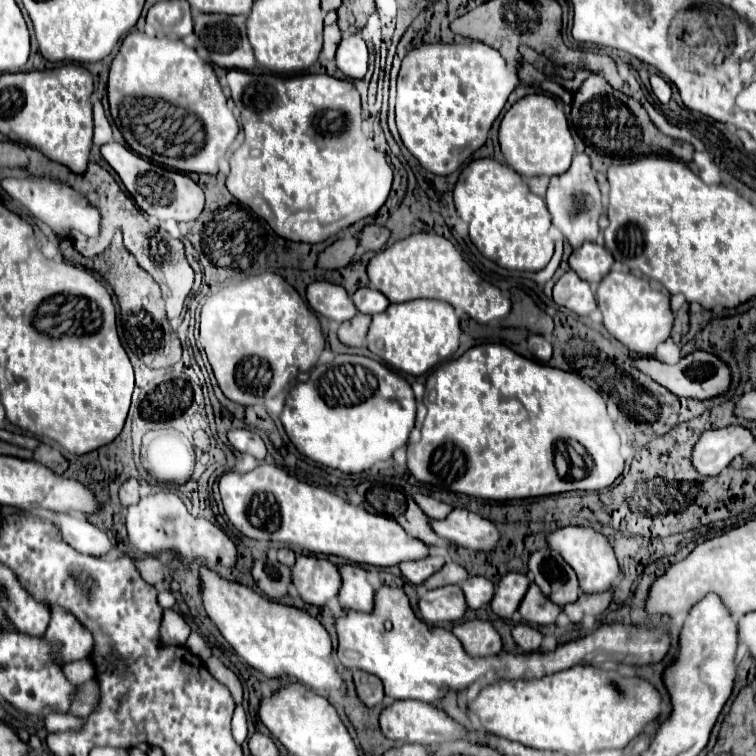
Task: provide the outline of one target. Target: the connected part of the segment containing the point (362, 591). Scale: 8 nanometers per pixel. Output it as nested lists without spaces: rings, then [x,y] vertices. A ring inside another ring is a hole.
[[[354,564],[340,566],[342,588],[338,594],[340,606],[356,612],[372,612],[374,610],[374,594],[376,588],[368,582],[368,572]]]

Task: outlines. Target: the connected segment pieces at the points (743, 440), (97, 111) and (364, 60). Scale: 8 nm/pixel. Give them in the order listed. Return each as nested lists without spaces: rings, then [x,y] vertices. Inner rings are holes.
[[[728,426],[702,432],[692,450],[692,468],[700,476],[718,476],[736,456],[754,444],[752,434],[742,426]]]
[[[100,100],[94,102],[94,144],[102,146],[112,140],[112,128],[104,114],[104,106]]]
[[[360,34],[348,36],[336,50],[336,66],[348,78],[364,78],[368,70],[368,48]]]

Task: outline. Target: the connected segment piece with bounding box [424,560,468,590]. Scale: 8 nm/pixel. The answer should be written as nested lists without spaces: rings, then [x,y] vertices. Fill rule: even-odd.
[[[448,560],[448,562],[444,564],[444,568],[440,568],[440,572],[432,574],[432,576],[424,582],[424,586],[426,586],[428,590],[432,590],[432,588],[448,586],[448,584],[460,584],[460,582],[464,582],[466,578],[468,578],[468,572],[466,572],[460,564]]]

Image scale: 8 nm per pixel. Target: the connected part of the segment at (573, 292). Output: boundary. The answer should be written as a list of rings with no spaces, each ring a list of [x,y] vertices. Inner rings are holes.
[[[572,270],[560,276],[554,284],[554,302],[576,312],[578,316],[586,316],[596,310],[596,298],[590,290],[590,284],[580,280]]]

